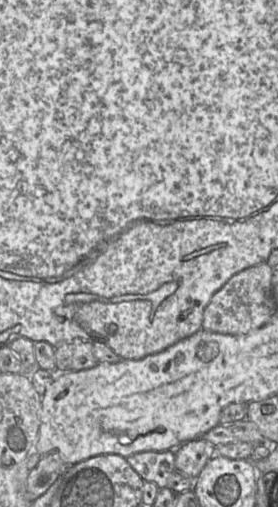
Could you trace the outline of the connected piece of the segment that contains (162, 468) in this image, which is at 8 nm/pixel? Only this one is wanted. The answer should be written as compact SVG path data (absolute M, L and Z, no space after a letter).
M173 450L144 451L126 459L144 481L155 483L159 489L167 487L170 476L176 470Z

